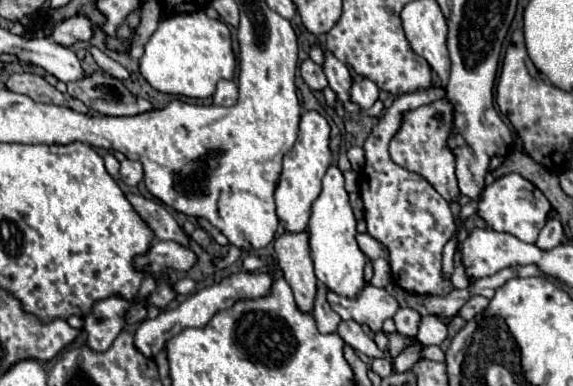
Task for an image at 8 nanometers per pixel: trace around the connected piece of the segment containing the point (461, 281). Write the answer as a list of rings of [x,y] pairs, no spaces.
[[[456,247],[454,254],[454,272],[451,277],[451,282],[454,288],[457,289],[464,289],[469,286],[469,281],[465,275],[465,269],[461,261],[460,249],[458,249],[458,247]]]

